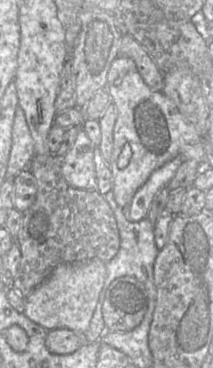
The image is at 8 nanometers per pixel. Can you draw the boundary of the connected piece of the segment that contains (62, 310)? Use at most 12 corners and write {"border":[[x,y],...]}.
{"border":[[97,259],[61,264],[25,297],[46,330],[83,334],[106,276]]}

